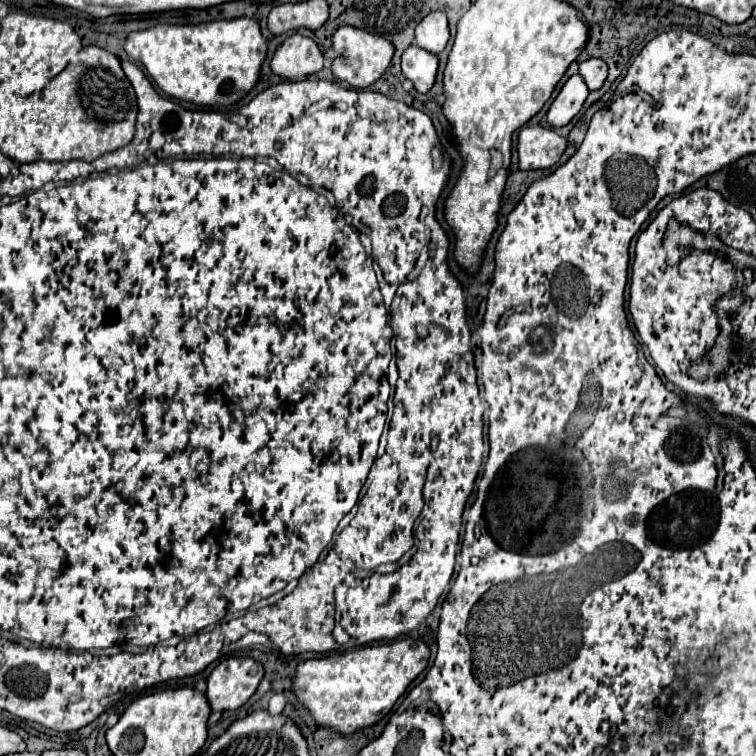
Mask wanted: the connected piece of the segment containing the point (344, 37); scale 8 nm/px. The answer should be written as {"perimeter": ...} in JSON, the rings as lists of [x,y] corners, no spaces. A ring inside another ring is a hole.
{"perimeter":[[[341,26],[333,34],[333,50],[329,56],[331,70],[341,82],[347,82],[353,88],[367,88],[373,82],[377,82],[383,76],[383,72],[389,68],[393,52],[395,52],[395,48],[387,38],[369,34],[365,30],[353,28],[353,26]]]}

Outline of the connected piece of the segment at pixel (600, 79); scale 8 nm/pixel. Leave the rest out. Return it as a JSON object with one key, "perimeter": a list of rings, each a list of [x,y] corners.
{"perimeter":[[[591,58],[579,64],[579,74],[583,76],[589,90],[599,90],[607,78],[607,64],[601,58]]]}

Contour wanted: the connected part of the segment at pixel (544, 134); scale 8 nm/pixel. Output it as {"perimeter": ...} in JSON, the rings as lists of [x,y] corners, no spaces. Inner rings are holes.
{"perimeter":[[[525,126],[519,132],[519,168],[545,170],[555,166],[565,152],[567,140],[543,126]]]}

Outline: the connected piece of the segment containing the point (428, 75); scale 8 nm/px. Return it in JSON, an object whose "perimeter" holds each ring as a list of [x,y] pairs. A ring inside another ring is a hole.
{"perimeter":[[[409,46],[403,52],[401,70],[403,70],[403,76],[413,82],[417,92],[427,94],[435,82],[437,64],[439,64],[439,60],[435,54],[429,54],[427,50],[423,50],[419,46]]]}

